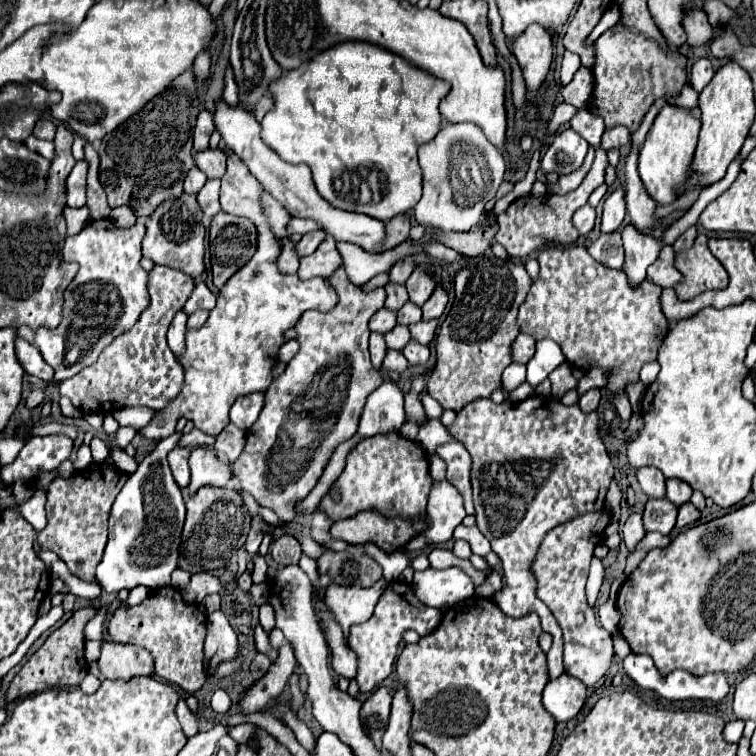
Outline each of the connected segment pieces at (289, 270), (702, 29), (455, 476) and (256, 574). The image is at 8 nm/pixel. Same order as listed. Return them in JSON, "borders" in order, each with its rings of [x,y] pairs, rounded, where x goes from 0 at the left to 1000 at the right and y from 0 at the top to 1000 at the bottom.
{"borders":[[[[382,315],[382,317],[374,323],[374,328],[372,328],[372,336],[369,336],[369,341],[366,341],[366,352],[369,352],[372,362],[393,362],[397,345],[396,341],[390,339],[390,333],[388,333],[388,323],[390,323],[390,317]]],[[[917,8],[909,16],[909,21],[903,26],[903,34],[906,34],[906,42],[909,42],[909,58],[914,63],[938,58],[940,50],[943,50],[943,34],[938,32],[933,13],[927,13],[922,8]]],[[[594,585],[578,593],[578,601],[591,611],[591,635],[610,651],[612,661],[615,661],[615,675],[618,680],[626,680],[626,667],[620,667],[620,651],[623,648],[623,601],[615,593],[615,587]]],[[[343,730],[332,733],[332,743],[335,743],[335,770],[343,772],[351,767],[351,757],[353,757],[353,743],[351,735],[345,735]]]]}

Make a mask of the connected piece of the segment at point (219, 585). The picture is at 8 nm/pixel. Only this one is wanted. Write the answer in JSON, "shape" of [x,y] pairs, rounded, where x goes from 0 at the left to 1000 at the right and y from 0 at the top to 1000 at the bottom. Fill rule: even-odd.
{"shape":[[[263,757],[253,762],[253,770],[245,778],[242,791],[250,796],[266,796],[274,786],[287,786],[292,780],[295,780],[295,770],[290,767],[290,762],[279,757]]]}

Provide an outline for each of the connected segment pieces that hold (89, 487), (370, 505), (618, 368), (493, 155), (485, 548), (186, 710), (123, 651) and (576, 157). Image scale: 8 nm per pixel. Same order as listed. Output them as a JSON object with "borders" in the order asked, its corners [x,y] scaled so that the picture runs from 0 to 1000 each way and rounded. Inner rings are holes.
{"borders":[[[[123,614],[99,624],[91,635],[73,632],[62,648],[62,696],[52,704],[49,717],[57,728],[67,728],[86,741],[91,754],[112,770],[126,770],[126,751],[142,720],[144,672],[168,632],[171,627],[157,619]]],[[[525,571],[496,574],[475,582],[462,595],[456,619],[440,638],[440,648],[448,653],[448,661],[440,661],[438,651],[433,651],[419,675],[430,677],[443,690],[459,688],[480,675],[499,675],[507,683],[515,680],[549,688],[562,683],[570,643],[573,632],[557,587],[530,579]]],[[[774,325],[745,328],[721,328],[713,336],[713,370],[705,370],[705,381],[697,397],[687,407],[684,429],[692,442],[702,442],[708,450],[729,447],[739,455],[745,471],[755,484],[779,489],[795,487],[803,500],[800,516],[806,521],[827,519],[827,511],[845,505],[845,492],[853,481],[869,476],[872,460],[877,458],[882,439],[882,421],[874,410],[874,378],[853,368],[843,381],[837,381],[824,357],[811,357],[798,349],[790,349]]],[[[623,161],[586,164],[581,177],[554,196],[554,217],[560,225],[560,262],[549,272],[549,288],[565,304],[583,307],[620,307],[628,302],[668,230],[663,201]]],[[[607,693],[607,696],[602,698],[599,712],[612,712],[612,714],[618,714],[618,717],[623,720],[626,733],[644,735],[644,733],[649,730],[649,720],[647,720],[647,714],[644,714],[644,712],[642,712],[631,698],[618,698],[618,696]]],[[[239,923],[237,931],[234,931],[234,950],[242,960],[242,968],[247,976],[253,976],[255,971],[263,968],[263,942],[253,942],[253,937],[247,934],[247,929]]],[[[136,849],[134,868],[128,873],[131,886],[144,899],[171,899],[176,894],[200,894],[202,892],[202,870],[197,862],[181,854],[171,852],[155,852],[155,849]]],[[[750,169],[739,177],[739,185],[734,185],[721,206],[718,206],[718,228],[737,228],[737,230],[755,230],[763,225],[774,206],[776,206],[779,190],[774,183],[769,183],[758,169]]]]}

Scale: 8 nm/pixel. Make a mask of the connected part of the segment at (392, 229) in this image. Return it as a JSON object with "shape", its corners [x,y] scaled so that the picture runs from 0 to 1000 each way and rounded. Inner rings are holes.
{"shape":[[[530,283],[530,286],[522,286],[520,291],[515,291],[512,302],[515,302],[515,317],[509,320],[509,328],[515,331],[515,328],[520,328],[520,325],[525,325],[541,315],[544,296],[541,296],[541,288]]]}

